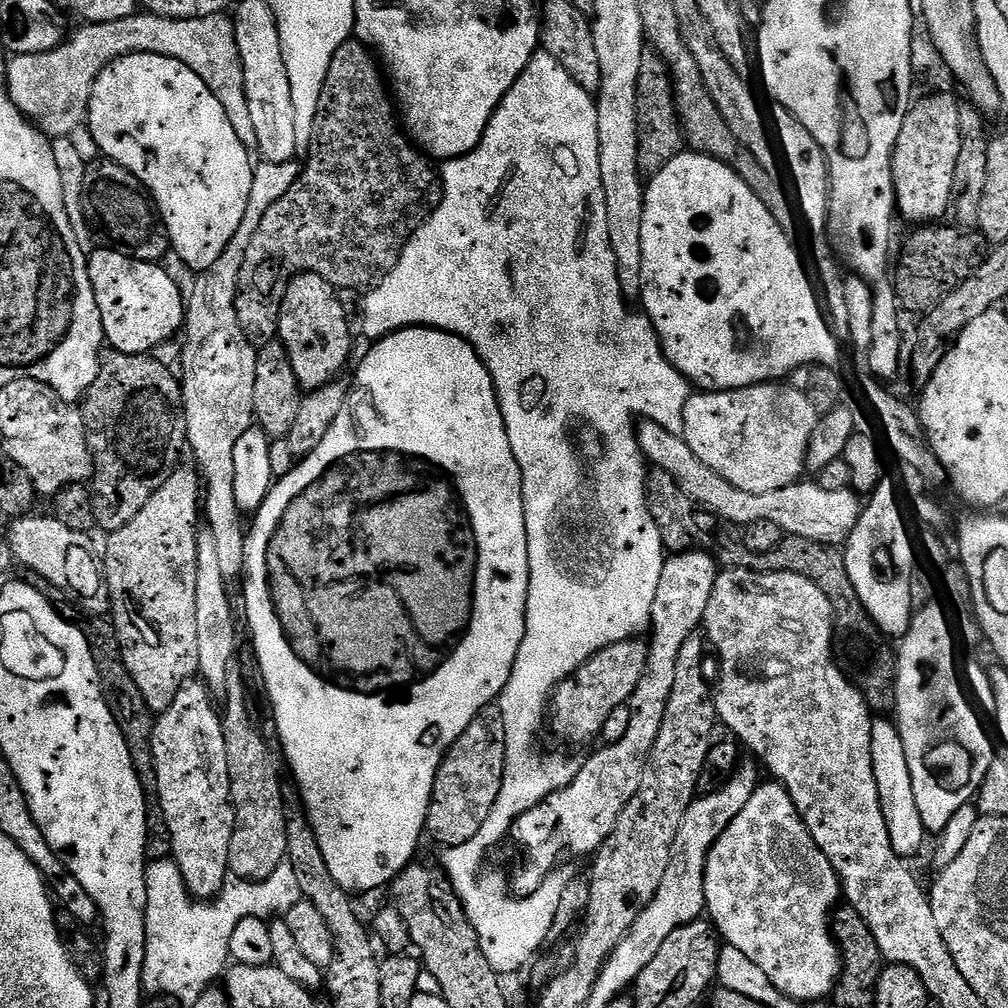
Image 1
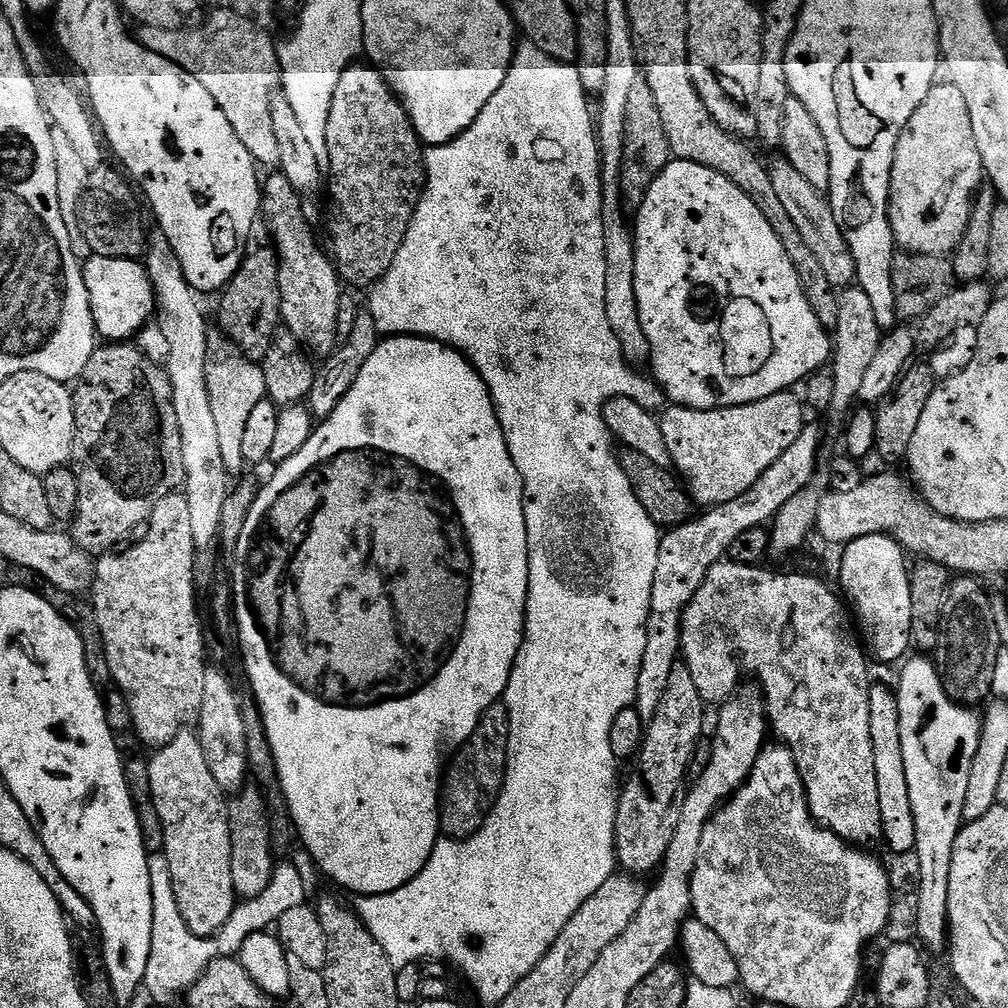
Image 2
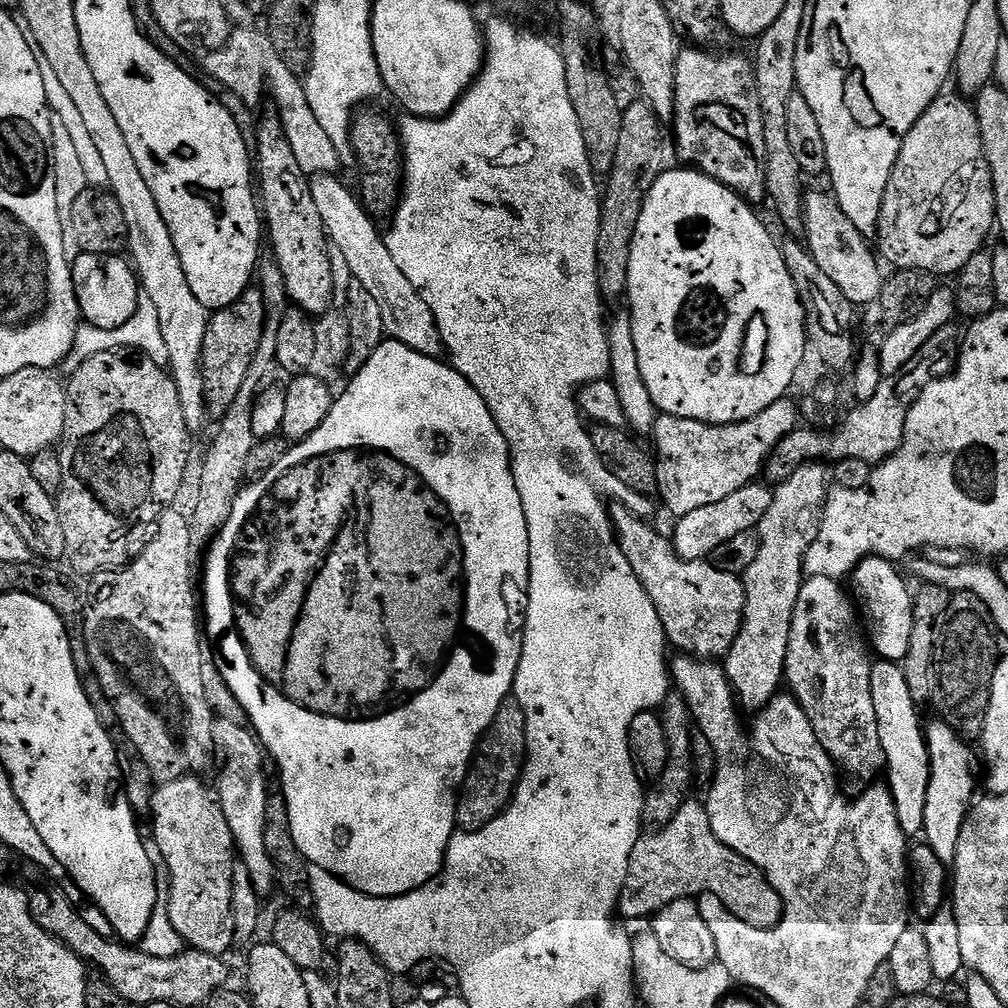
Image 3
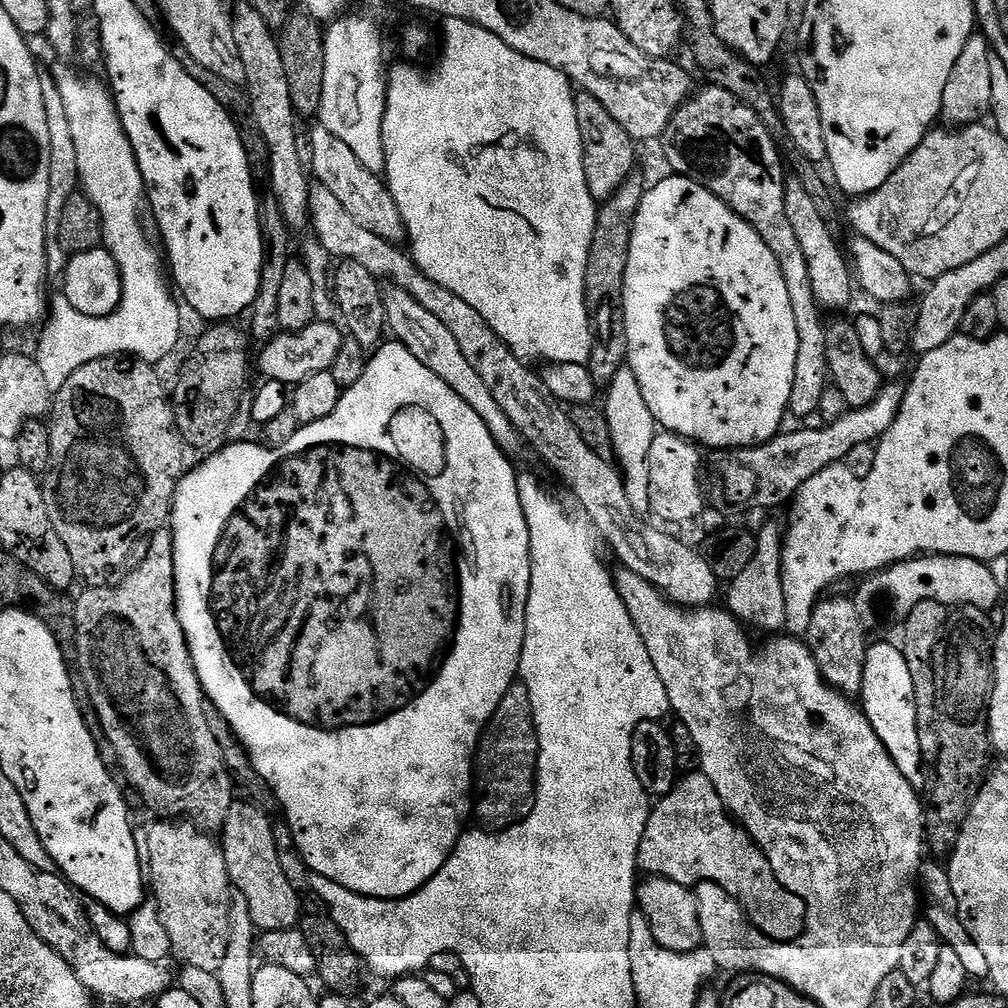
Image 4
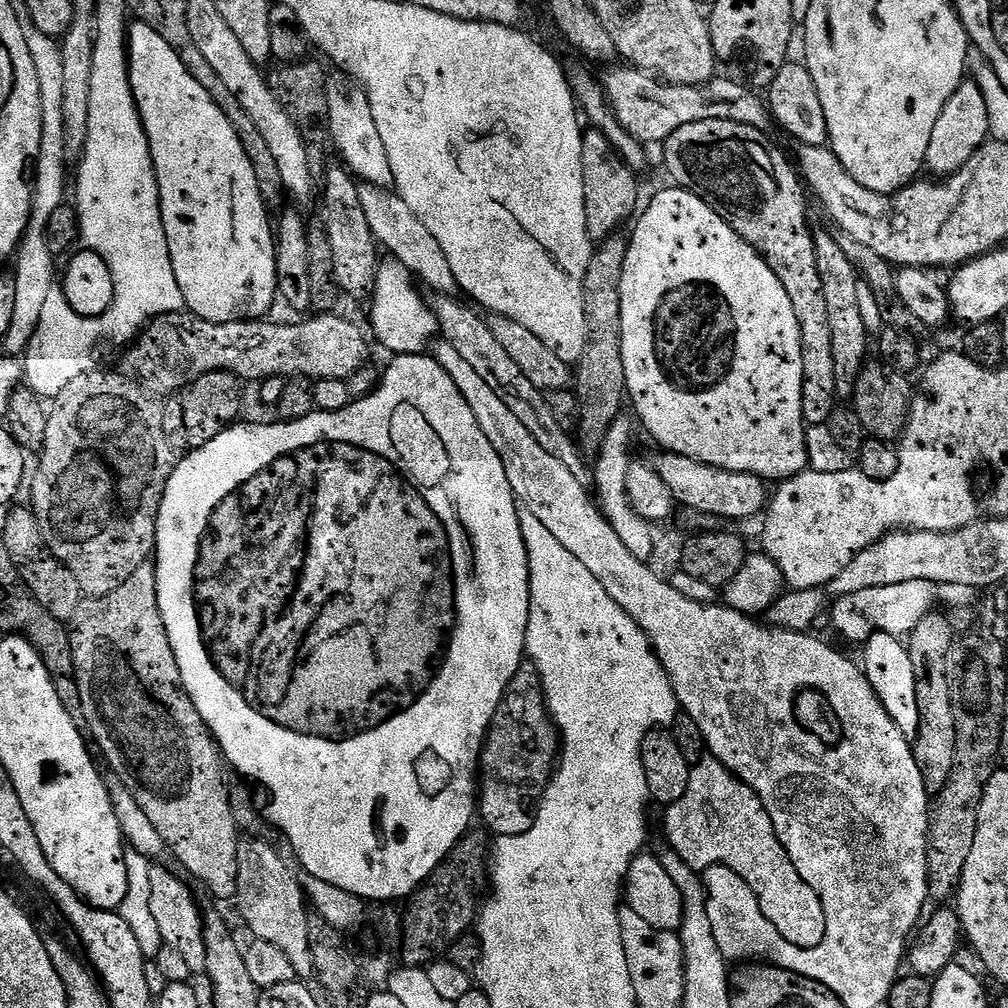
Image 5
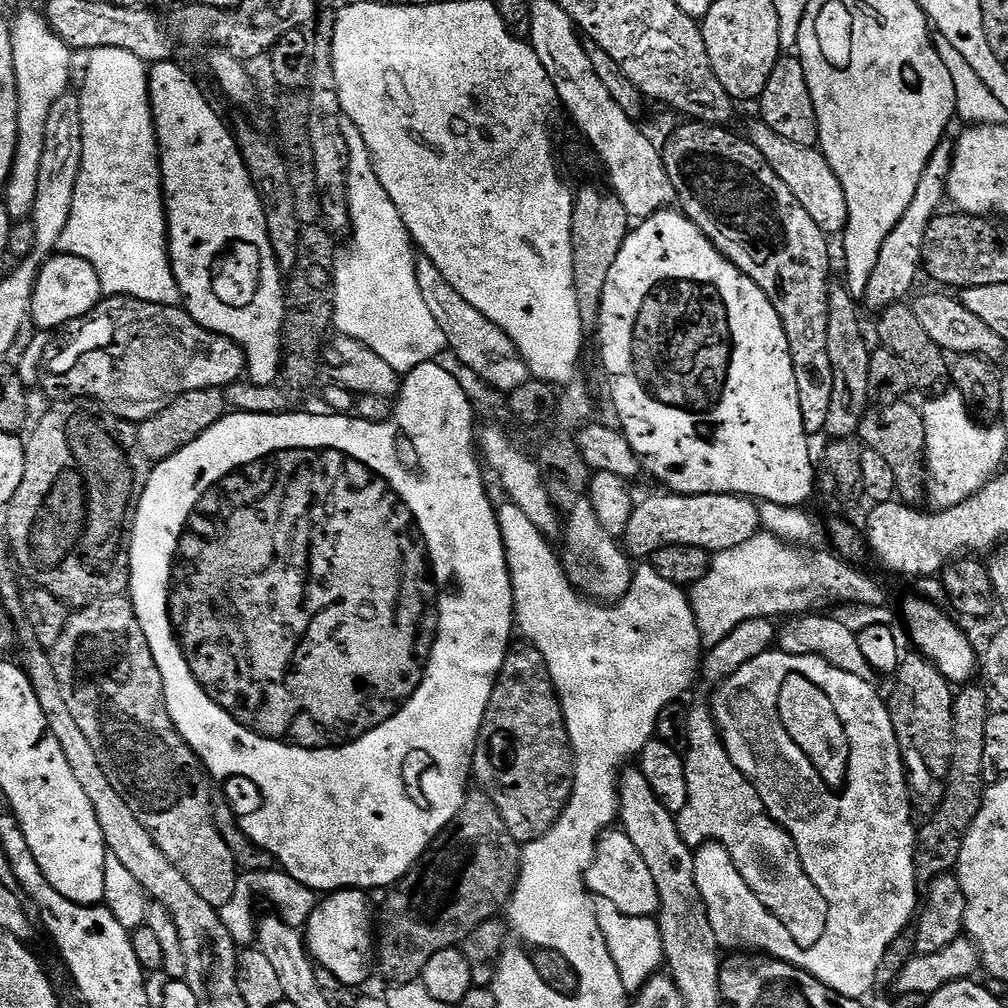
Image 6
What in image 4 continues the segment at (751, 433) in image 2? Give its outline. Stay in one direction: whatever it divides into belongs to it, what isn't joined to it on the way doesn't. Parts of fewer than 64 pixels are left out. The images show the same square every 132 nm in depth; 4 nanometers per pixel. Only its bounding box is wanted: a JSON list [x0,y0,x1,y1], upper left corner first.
[650,431,706,524]

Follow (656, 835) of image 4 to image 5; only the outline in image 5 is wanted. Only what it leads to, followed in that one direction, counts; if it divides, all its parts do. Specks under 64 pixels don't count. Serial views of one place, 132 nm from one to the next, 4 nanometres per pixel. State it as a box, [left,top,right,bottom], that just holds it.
[664,754,803,915]

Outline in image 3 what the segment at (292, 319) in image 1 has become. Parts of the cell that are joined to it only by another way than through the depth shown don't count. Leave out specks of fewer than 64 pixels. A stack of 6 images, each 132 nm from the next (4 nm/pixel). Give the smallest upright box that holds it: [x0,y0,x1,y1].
[254,110,336,317]

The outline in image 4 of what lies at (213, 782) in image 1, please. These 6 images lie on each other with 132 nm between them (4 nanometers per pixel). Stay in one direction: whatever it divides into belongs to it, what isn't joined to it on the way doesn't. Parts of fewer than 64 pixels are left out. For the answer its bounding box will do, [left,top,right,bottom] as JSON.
[146,818,233,972]

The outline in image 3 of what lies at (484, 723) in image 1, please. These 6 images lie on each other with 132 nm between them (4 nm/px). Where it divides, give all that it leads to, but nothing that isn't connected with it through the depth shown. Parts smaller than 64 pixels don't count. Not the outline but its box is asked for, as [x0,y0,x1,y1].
[456,698,524,831]

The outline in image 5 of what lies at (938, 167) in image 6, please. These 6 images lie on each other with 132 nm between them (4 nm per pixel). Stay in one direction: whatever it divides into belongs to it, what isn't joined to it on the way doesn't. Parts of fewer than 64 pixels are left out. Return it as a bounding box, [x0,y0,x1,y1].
[924,78,990,178]

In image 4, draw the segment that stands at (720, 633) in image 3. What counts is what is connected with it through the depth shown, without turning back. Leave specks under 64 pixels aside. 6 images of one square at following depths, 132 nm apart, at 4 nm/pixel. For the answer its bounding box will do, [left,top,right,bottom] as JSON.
[308,183,718,609]

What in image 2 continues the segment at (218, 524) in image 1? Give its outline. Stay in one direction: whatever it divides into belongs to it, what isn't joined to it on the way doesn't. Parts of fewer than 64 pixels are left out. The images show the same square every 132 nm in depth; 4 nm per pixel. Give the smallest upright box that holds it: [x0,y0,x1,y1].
[206,355,268,478]

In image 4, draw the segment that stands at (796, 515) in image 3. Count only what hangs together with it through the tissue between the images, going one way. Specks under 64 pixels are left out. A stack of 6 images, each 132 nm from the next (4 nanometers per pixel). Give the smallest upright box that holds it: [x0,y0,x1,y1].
[727,524,786,634]

